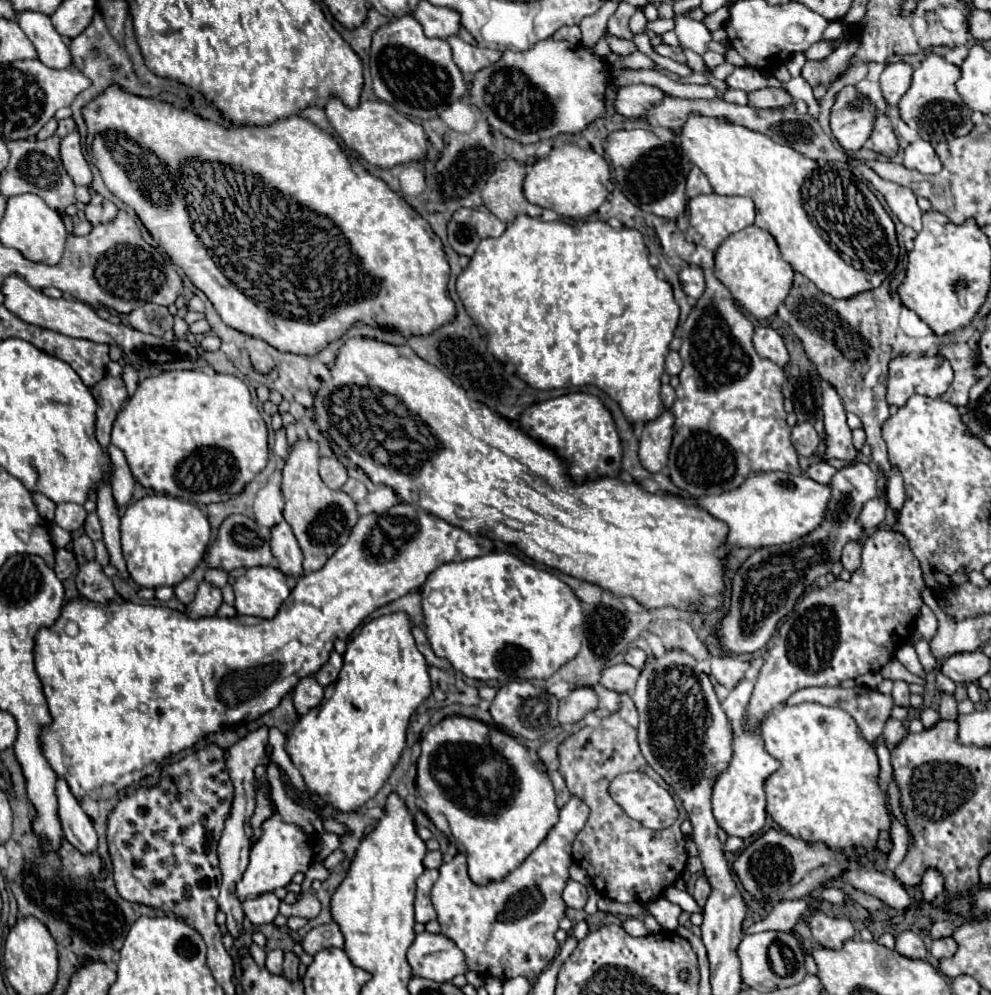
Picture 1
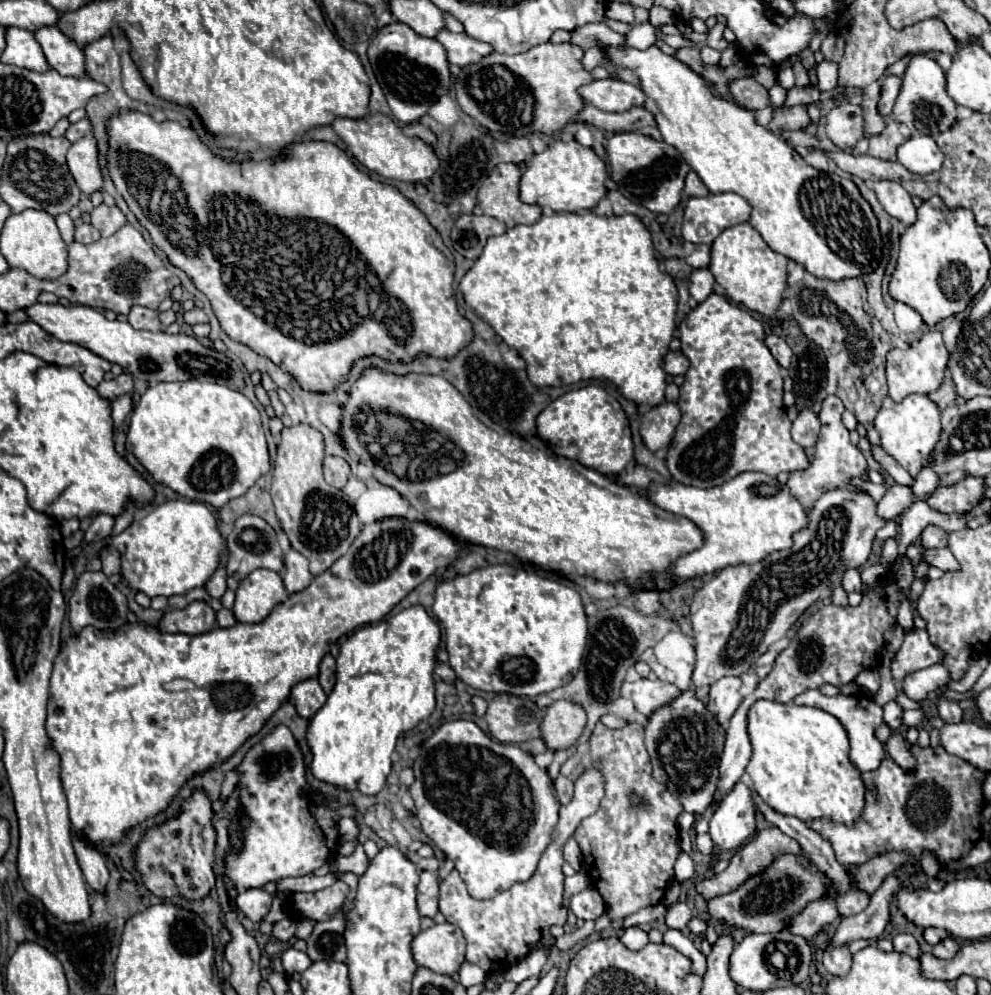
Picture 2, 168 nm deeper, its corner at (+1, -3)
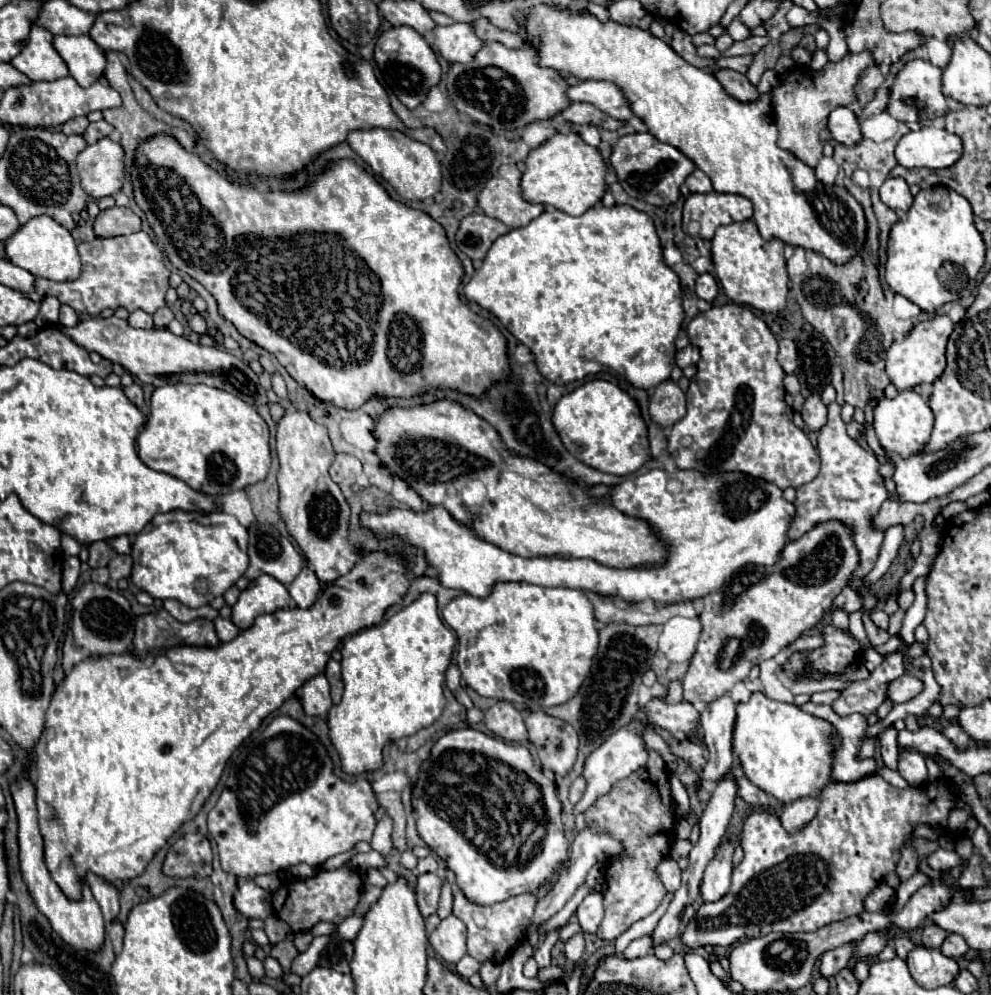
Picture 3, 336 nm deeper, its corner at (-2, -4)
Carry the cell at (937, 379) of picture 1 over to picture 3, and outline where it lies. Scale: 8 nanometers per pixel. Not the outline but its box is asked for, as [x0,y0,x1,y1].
[887,315,953,393]

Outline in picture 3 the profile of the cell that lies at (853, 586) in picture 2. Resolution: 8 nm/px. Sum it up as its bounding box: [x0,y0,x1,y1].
[833,585,863,613]

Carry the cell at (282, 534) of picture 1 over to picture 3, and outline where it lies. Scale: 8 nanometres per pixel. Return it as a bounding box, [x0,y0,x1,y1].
[287,567,321,609]

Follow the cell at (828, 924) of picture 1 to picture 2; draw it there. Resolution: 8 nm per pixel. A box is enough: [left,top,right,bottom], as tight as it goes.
[824,946,852,976]

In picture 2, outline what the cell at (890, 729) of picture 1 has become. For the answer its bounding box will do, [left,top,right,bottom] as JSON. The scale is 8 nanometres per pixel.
[886,732,914,770]

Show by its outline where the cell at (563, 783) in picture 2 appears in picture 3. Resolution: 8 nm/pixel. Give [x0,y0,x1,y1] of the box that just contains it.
[569,777,585,805]

